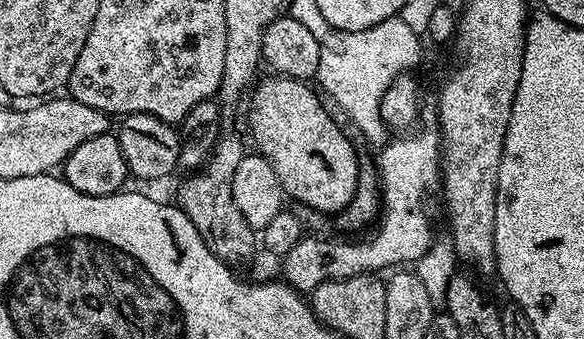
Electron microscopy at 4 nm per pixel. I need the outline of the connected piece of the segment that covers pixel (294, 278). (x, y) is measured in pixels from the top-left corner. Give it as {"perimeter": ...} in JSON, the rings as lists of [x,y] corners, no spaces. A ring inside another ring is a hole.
{"perimeter":[[[414,74],[399,75],[389,85],[385,97],[381,101],[381,117],[392,132],[404,131],[404,135],[388,138],[382,144],[377,155],[379,169],[379,185],[381,188],[381,218],[377,226],[370,232],[371,239],[367,237],[339,237],[334,243],[331,239],[310,239],[304,237],[289,249],[289,253],[282,256],[282,278],[290,283],[300,293],[310,293],[330,279],[348,279],[368,273],[379,273],[382,267],[398,268],[400,265],[413,265],[426,251],[431,248],[433,234],[431,235],[431,215],[427,212],[427,194],[430,191],[438,192],[441,187],[441,140],[439,138],[439,125],[434,110],[423,107],[423,95],[419,92],[419,83]]]}

